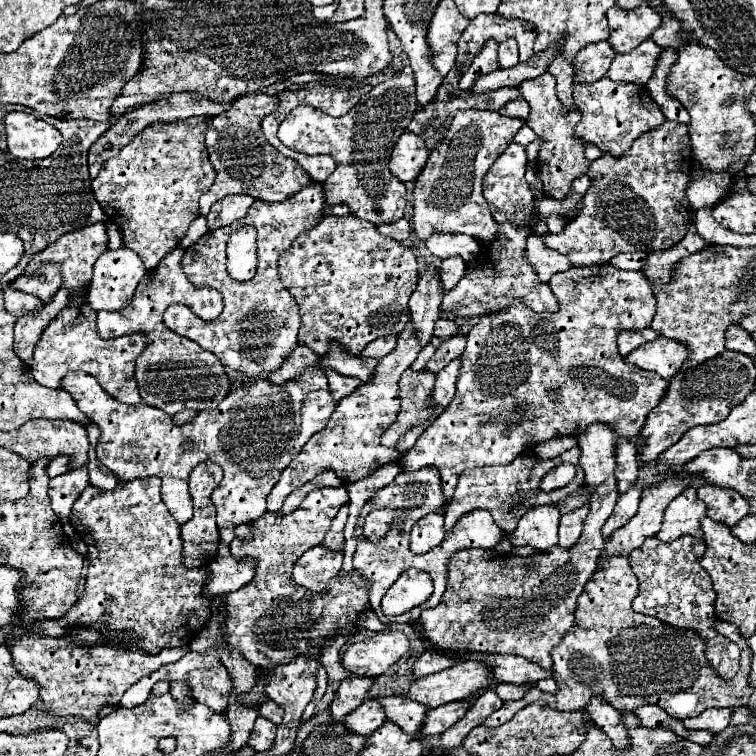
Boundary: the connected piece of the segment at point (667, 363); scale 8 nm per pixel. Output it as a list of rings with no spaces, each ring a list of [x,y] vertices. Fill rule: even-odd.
[[[657,337],[655,341],[637,347],[629,357],[625,357],[625,363],[631,363],[645,371],[655,371],[663,379],[671,379],[671,375],[681,369],[687,355],[689,349],[683,343]]]

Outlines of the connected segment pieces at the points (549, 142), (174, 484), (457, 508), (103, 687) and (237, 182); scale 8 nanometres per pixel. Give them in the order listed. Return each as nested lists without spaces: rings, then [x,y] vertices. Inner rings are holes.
[[[543,73],[537,79],[531,79],[527,83],[521,83],[521,95],[529,103],[530,113],[527,117],[527,125],[535,131],[537,137],[543,141],[539,149],[539,157],[535,161],[537,175],[543,183],[543,193],[553,199],[565,199],[569,193],[569,187],[577,175],[587,175],[589,161],[585,159],[585,145],[581,139],[573,139],[573,129],[581,119],[581,113],[577,109],[567,109],[555,91],[555,79],[551,73]]]
[[[305,369],[303,375],[299,373],[293,381],[285,383],[285,387],[279,387],[267,379],[255,379],[253,383],[233,383],[229,395],[219,403],[215,409],[205,409],[199,411],[197,417],[191,423],[185,425],[175,425],[171,415],[165,415],[161,409],[151,407],[149,403],[141,401],[137,405],[125,405],[109,397],[101,385],[97,383],[95,377],[87,373],[69,373],[61,389],[67,391],[77,407],[101,429],[101,437],[97,443],[97,459],[119,479],[119,485],[133,481],[133,479],[143,479],[157,475],[163,485],[161,485],[161,495],[163,503],[167,505],[169,513],[177,523],[185,523],[191,519],[191,495],[187,487],[189,473],[197,463],[203,461],[213,461],[223,467],[225,475],[219,485],[219,489],[213,491],[213,505],[217,507],[217,527],[219,527],[219,539],[221,543],[231,543],[233,541],[233,531],[241,523],[249,523],[253,519],[259,519],[267,509],[265,509],[265,499],[273,485],[277,483],[281,471],[289,467],[289,463],[301,453],[303,445],[321,429],[325,429],[331,413],[337,407],[337,401],[333,395],[329,395],[327,387],[327,377],[321,369]],[[183,443],[193,443],[191,449],[183,449]]]
[[[573,447],[569,451],[565,451],[563,455],[555,457],[555,459],[537,459],[535,455],[519,455],[513,463],[503,465],[503,467],[477,467],[477,469],[469,469],[461,473],[461,479],[455,487],[453,499],[449,501],[447,509],[445,509],[445,531],[451,531],[453,525],[469,511],[473,509],[487,509],[495,523],[509,535],[509,531],[513,531],[517,527],[517,519],[521,519],[521,515],[525,515],[525,509],[533,509],[539,505],[547,505],[547,503],[557,503],[565,497],[569,497],[569,493],[577,491],[577,487],[581,487],[585,473],[579,467],[579,447]],[[561,461],[569,461],[577,467],[577,475],[575,481],[567,487],[561,487],[553,493],[543,493],[539,489],[539,481],[543,479],[543,475],[547,471],[551,471],[557,463]]]
[[[29,635],[11,637],[5,645],[11,647],[17,673],[37,681],[45,711],[53,715],[81,715],[93,725],[97,725],[103,715],[115,711],[123,693],[141,677],[151,675],[163,665],[179,661],[189,651],[187,645],[181,645],[175,649],[163,649],[159,655],[147,655],[145,651],[123,651],[105,645],[83,647],[67,637],[47,637],[45,643],[27,643],[27,639]]]
[[[245,95],[231,103],[229,111],[215,115],[207,127],[205,133],[205,145],[211,159],[211,165],[217,173],[215,183],[211,185],[209,193],[205,193],[199,199],[199,213],[207,215],[211,205],[217,199],[223,199],[225,195],[251,195],[261,201],[283,201],[291,195],[295,195],[301,187],[311,183],[311,177],[305,173],[305,169],[291,157],[281,155],[269,141],[265,139],[261,131],[261,121],[269,113],[275,111],[279,105],[277,97],[271,95]]]

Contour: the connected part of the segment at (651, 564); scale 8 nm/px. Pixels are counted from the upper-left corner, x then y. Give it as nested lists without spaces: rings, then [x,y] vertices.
[[[657,537],[645,539],[645,543],[629,553],[631,569],[639,579],[639,595],[633,601],[633,611],[657,617],[659,621],[677,627],[677,629],[691,629],[705,639],[707,649],[705,657],[709,665],[721,675],[721,679],[729,681],[737,673],[739,667],[739,647],[719,635],[713,627],[717,621],[715,615],[715,591],[707,571],[699,565],[701,555],[705,553],[705,543],[695,537],[681,537],[673,543],[663,543]]]

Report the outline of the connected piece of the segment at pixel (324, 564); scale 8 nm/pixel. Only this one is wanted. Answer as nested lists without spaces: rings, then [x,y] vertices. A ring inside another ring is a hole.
[[[321,545],[303,553],[293,567],[293,581],[313,593],[325,593],[329,579],[341,571],[343,551],[329,551]]]

